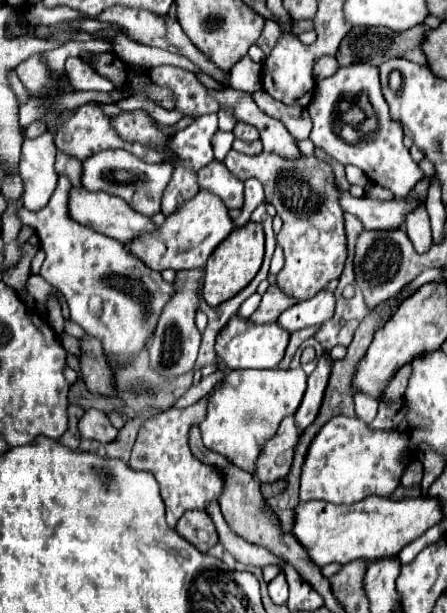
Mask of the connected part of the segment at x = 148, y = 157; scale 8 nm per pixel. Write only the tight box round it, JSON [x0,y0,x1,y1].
[56,105,164,163]

